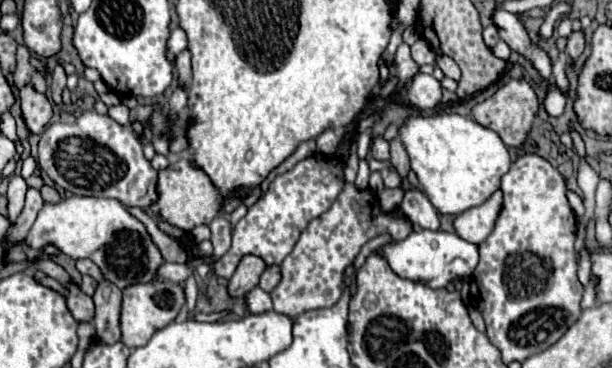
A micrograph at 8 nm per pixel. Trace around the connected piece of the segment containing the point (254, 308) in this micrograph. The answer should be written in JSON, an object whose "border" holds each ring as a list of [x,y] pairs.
{"border":[[[254,288],[248,296],[246,296],[246,310],[250,314],[262,314],[262,312],[270,312],[272,310],[272,300],[268,296],[268,292],[264,292],[262,288]]]}

